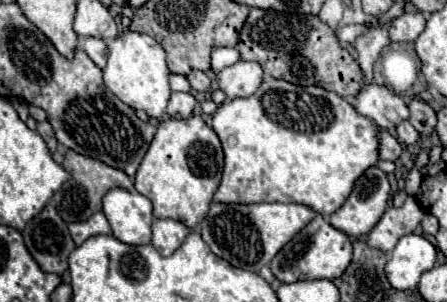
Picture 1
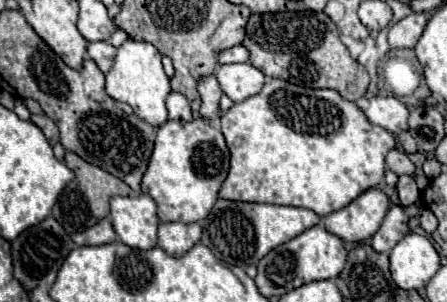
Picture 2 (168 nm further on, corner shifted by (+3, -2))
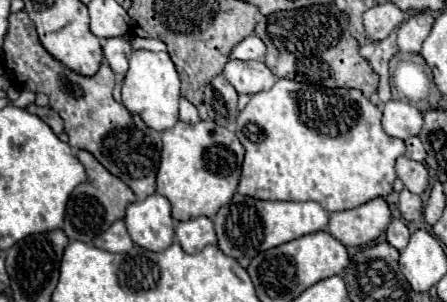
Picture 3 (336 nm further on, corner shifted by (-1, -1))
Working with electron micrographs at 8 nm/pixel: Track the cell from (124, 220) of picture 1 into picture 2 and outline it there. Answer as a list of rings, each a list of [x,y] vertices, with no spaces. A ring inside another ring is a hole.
[[[140,194],[136,198],[114,196],[110,206],[110,218],[120,242],[138,250],[158,246],[156,202],[148,194]]]

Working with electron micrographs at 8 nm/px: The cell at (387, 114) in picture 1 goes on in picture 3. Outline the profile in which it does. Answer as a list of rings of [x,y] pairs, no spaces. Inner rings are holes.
[[[392,99],[382,107],[382,127],[392,137],[408,139],[418,135],[422,127],[422,113],[404,101]]]

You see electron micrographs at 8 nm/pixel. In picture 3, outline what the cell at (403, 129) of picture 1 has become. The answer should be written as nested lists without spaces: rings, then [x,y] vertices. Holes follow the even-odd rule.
[[[408,137],[406,139],[406,157],[414,159],[414,161],[424,161],[426,159],[426,151],[424,151],[422,141],[418,137]]]

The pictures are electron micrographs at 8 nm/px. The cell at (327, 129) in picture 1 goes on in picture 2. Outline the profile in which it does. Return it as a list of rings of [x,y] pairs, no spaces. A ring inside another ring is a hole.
[[[266,78],[266,84],[264,88],[246,98],[244,102],[238,102],[234,104],[228,112],[222,114],[222,134],[228,142],[228,148],[230,148],[230,172],[228,172],[228,178],[220,190],[220,198],[226,198],[226,200],[242,200],[242,202],[268,202],[268,204],[286,204],[286,206],[302,206],[302,208],[310,208],[314,210],[318,216],[328,216],[344,206],[348,206],[352,200],[356,200],[362,192],[370,190],[370,188],[376,188],[382,180],[384,180],[384,170],[386,170],[386,154],[396,146],[396,138],[394,134],[386,132],[384,128],[380,126],[374,126],[368,122],[366,114],[350,100],[342,98],[336,90],[314,90],[314,88],[304,88],[304,86],[296,86],[296,84],[290,84],[286,80],[278,80],[278,78]]]

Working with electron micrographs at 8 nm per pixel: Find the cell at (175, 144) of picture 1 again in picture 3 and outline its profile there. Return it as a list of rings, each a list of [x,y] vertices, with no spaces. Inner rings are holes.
[[[178,121],[174,127],[162,131],[162,157],[160,157],[160,169],[156,175],[156,193],[170,201],[172,217],[176,221],[188,221],[188,219],[194,219],[200,215],[212,217],[236,193],[242,157],[244,157],[242,143],[226,127],[222,127],[214,121],[198,121],[196,125]]]

